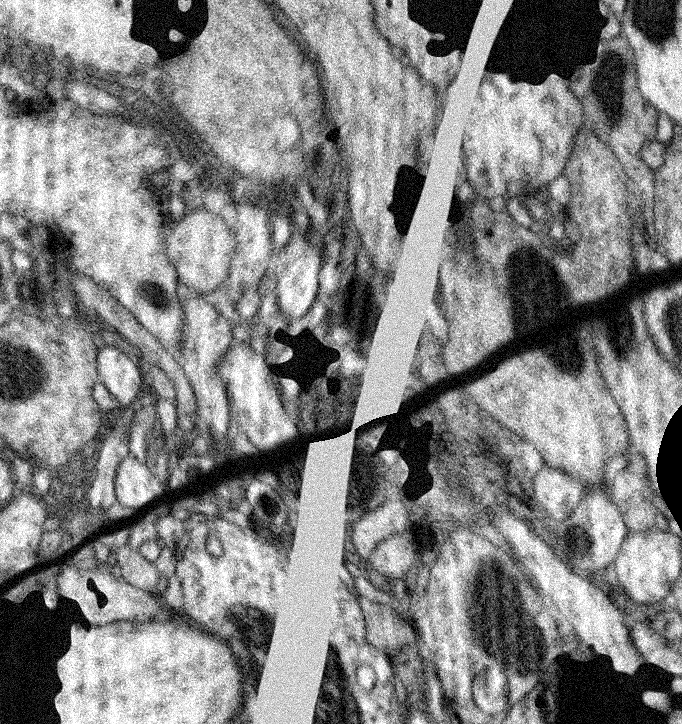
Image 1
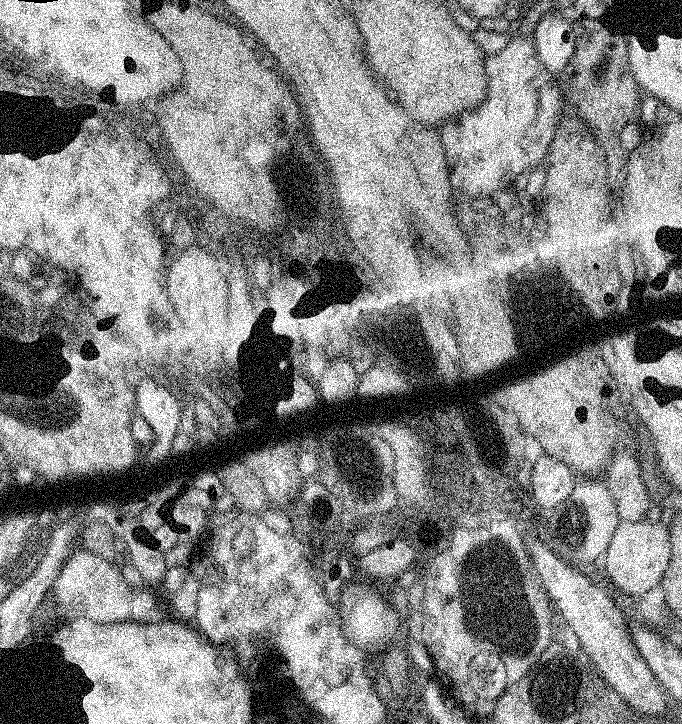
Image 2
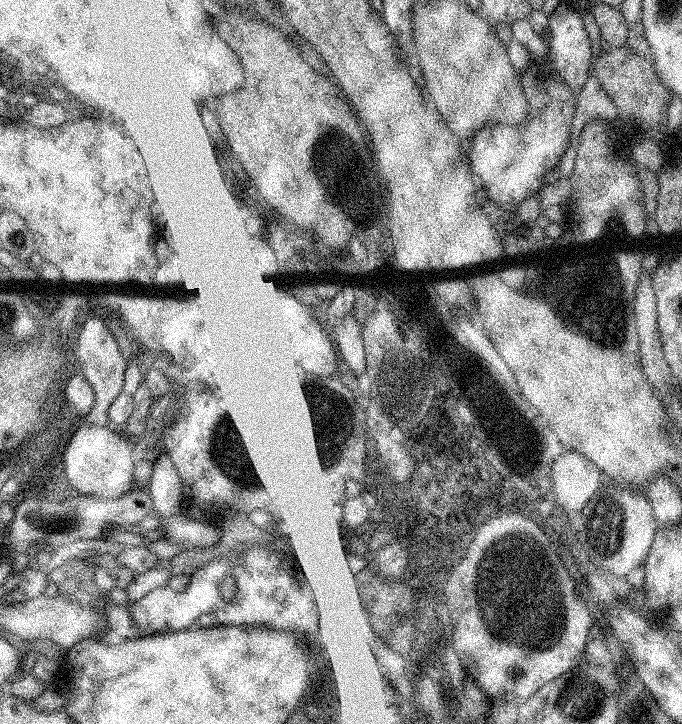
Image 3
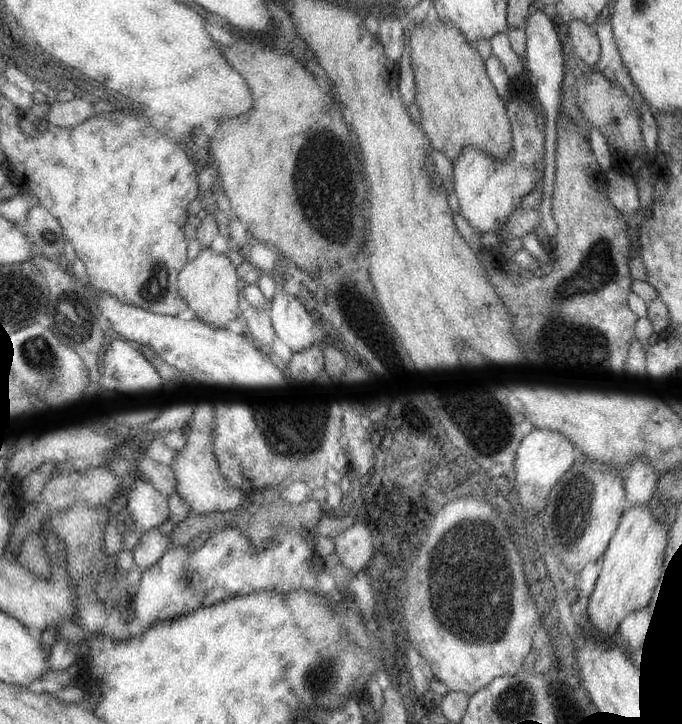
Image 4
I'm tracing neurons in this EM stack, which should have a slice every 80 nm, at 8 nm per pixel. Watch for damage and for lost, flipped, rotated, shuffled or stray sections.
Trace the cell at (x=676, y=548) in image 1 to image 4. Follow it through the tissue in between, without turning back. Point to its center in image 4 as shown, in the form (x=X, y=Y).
(x=631, y=565)

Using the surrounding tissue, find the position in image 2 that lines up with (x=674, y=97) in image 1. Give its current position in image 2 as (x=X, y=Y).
(x=661, y=83)

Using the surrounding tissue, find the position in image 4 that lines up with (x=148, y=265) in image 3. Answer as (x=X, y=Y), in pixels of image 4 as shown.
(x=178, y=256)

